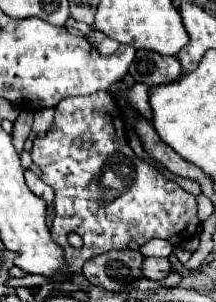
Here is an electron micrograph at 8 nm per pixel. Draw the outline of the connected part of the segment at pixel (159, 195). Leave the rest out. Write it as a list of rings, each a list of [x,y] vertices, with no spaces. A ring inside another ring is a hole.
[[[98,92],[90,96],[64,98],[56,106],[54,124],[48,130],[46,138],[36,138],[32,146],[32,160],[42,170],[42,180],[54,188],[54,222],[50,228],[52,240],[64,250],[66,268],[72,272],[80,272],[84,262],[110,252],[124,250],[128,242],[138,242],[140,246],[152,238],[168,240],[172,246],[180,246],[190,240],[200,230],[200,220],[196,216],[196,196],[182,190],[176,182],[166,180],[158,168],[150,166],[146,160],[138,158],[124,138],[124,124],[120,116],[120,108],[110,92]],[[76,232],[82,236],[84,246],[80,250],[68,244],[68,234]]]

